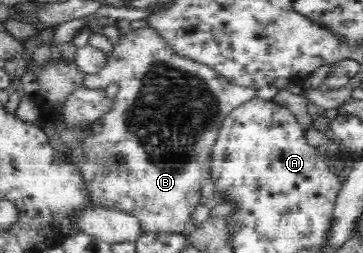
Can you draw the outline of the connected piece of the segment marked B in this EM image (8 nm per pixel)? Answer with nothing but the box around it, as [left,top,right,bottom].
[71,27,256,235]

